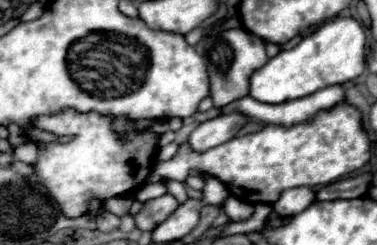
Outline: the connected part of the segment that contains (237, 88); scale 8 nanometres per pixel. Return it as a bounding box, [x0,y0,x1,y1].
[202,29,268,107]

